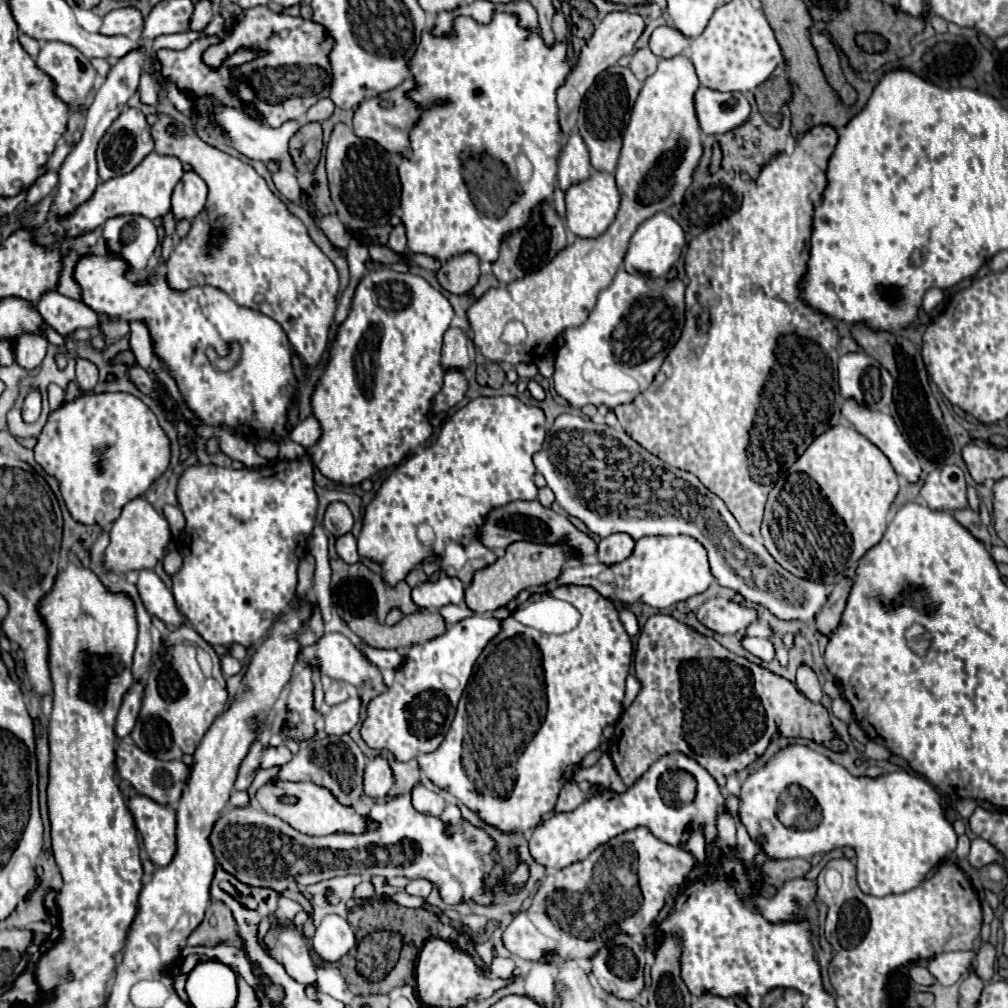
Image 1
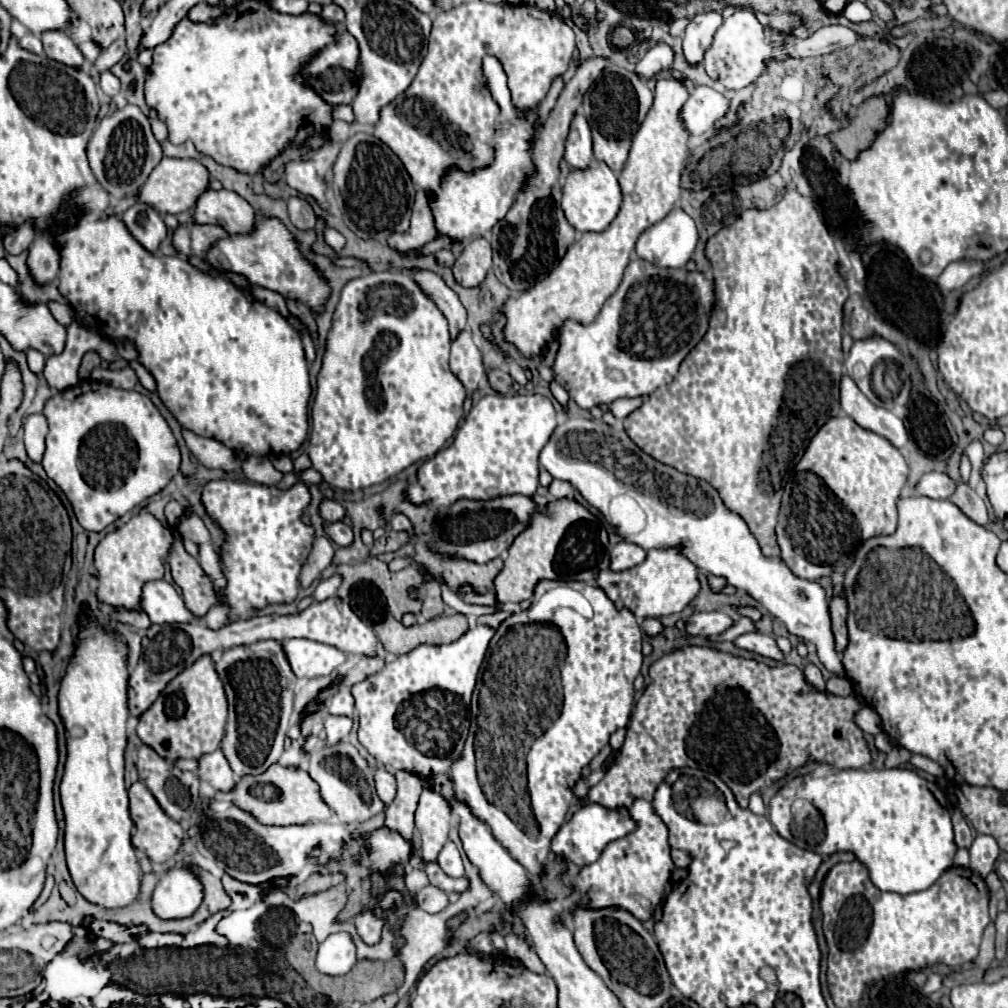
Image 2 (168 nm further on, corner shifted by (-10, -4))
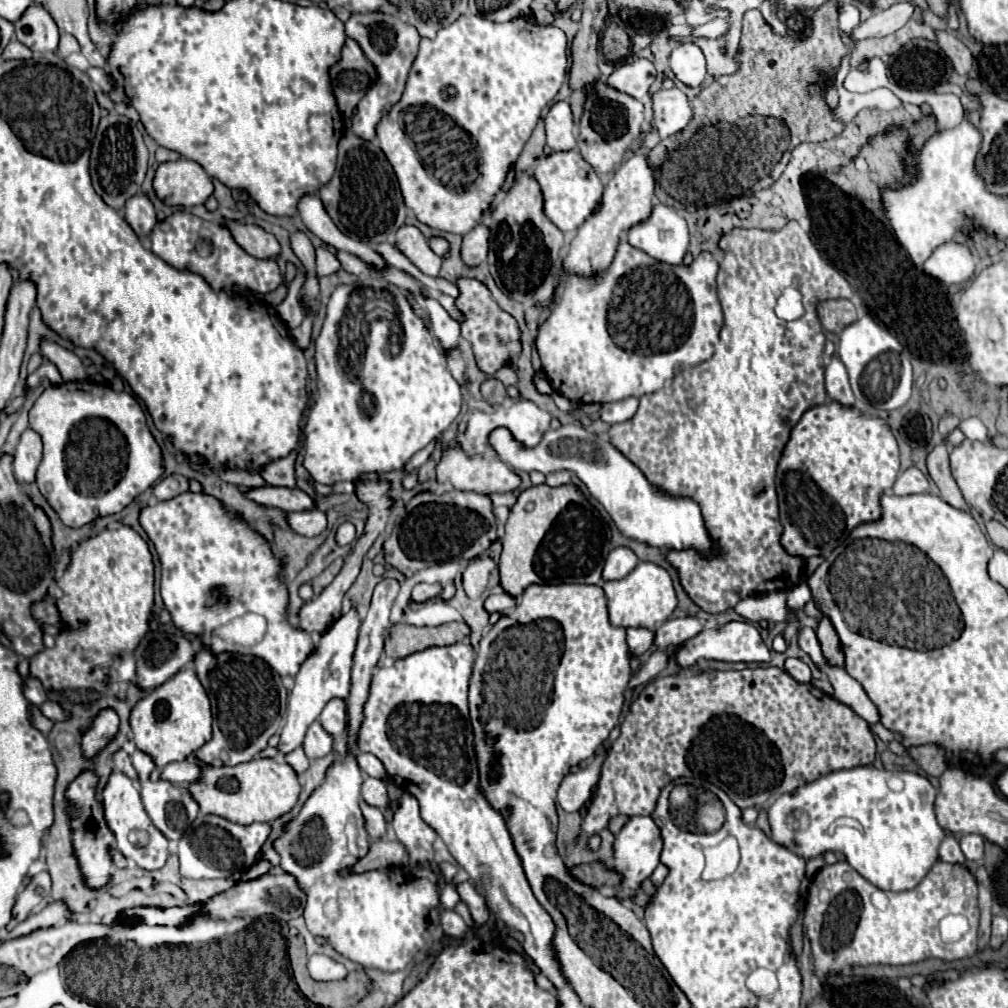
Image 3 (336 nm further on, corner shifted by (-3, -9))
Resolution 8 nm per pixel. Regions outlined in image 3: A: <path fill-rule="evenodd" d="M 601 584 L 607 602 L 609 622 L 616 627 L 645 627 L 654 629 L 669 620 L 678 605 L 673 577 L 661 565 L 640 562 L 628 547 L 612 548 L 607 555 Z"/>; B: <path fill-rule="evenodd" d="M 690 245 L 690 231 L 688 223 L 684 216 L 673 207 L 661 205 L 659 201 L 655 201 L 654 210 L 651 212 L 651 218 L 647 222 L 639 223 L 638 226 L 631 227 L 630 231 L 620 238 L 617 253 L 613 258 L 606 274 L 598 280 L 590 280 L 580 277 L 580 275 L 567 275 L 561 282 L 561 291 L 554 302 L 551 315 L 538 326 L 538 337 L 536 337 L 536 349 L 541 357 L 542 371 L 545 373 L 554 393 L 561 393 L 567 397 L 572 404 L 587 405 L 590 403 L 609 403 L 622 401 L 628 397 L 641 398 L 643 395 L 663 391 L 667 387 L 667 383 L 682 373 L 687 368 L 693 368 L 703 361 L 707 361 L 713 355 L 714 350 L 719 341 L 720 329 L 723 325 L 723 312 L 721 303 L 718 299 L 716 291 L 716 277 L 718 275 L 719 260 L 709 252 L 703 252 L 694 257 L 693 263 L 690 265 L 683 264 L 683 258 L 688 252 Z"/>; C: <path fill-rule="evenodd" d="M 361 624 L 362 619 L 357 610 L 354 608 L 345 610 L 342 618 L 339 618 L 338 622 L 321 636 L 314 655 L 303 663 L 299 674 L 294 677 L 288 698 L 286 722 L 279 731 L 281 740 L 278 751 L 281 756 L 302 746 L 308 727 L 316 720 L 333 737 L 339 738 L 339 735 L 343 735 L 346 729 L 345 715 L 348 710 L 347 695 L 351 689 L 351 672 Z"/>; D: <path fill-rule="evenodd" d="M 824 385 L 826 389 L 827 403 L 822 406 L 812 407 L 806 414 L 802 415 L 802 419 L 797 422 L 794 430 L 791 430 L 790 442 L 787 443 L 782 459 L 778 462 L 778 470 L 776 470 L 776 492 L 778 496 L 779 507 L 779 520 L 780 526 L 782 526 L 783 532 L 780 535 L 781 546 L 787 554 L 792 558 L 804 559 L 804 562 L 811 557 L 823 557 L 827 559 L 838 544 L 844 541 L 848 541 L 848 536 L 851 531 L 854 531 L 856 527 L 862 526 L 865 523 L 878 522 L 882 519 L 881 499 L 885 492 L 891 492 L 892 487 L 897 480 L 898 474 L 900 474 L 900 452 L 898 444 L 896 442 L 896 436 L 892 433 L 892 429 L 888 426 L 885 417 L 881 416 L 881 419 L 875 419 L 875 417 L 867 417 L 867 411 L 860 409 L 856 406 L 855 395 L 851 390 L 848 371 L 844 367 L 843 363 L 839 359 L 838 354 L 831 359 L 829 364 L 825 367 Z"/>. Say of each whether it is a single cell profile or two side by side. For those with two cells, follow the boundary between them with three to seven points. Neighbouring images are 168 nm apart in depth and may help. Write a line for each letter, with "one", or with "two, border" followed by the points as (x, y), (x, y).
A: two, border (639, 561), (631, 571), (621, 578), (603, 581)
B: two, border (625, 235), (625, 239), (632, 246), (643, 250), (652, 258), (668, 264), (682, 264)
C: two, border (346, 704), (340, 698), (333, 698), (322, 709), (318, 719)
D: two, border (827, 401), (835, 401), (844, 406), (856, 407)

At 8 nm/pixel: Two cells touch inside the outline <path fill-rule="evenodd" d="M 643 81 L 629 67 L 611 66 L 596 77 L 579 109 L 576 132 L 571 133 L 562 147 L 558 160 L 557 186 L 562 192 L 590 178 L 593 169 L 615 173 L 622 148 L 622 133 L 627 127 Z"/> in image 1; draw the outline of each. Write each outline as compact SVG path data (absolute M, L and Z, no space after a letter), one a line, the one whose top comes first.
M615 65L601 72L587 91L579 109L575 129L586 144L593 169L615 173L622 148L623 129L627 127L632 107L642 86L643 81L638 80L629 67Z
M571 133L559 156L557 186L565 193L569 187L588 180L592 172L593 166L590 165L589 152L584 140L579 133Z

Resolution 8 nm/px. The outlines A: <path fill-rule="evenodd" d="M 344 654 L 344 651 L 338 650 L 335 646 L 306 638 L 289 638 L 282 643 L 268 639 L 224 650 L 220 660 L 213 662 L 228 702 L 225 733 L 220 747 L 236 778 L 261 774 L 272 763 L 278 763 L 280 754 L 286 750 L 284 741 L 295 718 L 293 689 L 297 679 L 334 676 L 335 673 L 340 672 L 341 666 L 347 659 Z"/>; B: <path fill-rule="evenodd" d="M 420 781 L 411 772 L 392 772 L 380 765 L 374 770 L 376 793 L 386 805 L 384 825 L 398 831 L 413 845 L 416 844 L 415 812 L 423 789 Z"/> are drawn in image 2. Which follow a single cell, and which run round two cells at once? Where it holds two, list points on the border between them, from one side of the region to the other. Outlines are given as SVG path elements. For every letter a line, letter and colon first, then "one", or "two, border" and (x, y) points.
A: two, border (281, 643), (281, 648), (285, 653), (289, 667), (297, 678)
B: two, border (394, 772), (396, 791), (393, 800), (386, 805)

